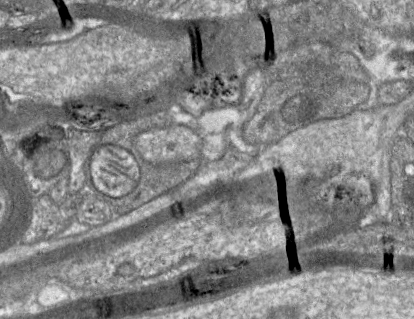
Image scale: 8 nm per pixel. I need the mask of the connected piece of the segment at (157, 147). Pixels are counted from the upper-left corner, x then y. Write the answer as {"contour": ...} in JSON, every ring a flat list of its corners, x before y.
{"contour":[[171,125,139,133,134,145,145,161,170,164,201,158,202,139,187,126]]}

